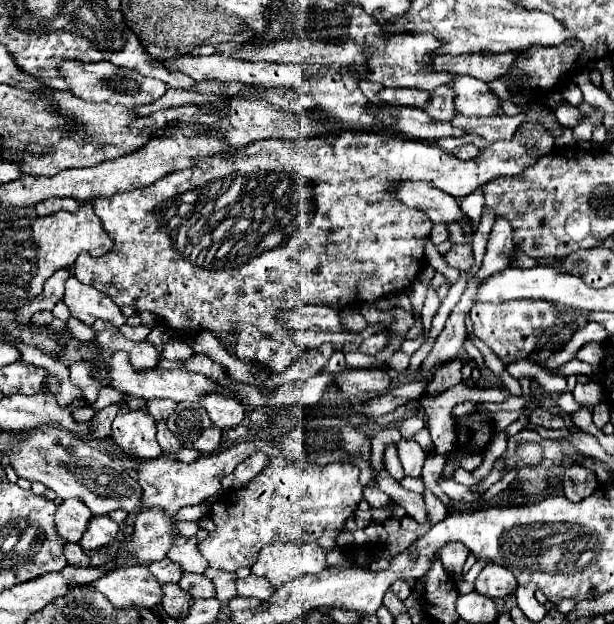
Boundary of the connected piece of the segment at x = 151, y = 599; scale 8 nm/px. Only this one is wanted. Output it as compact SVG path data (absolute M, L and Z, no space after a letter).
M145 566L119 568L103 578L95 580L93 586L109 598L113 606L147 606L155 608L161 604L163 590L155 576Z

